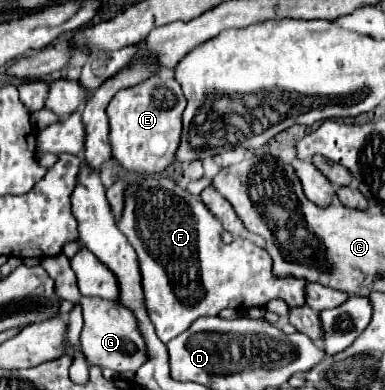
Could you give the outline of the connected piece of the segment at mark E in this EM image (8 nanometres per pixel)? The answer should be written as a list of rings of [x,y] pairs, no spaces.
[[[172,73],[154,75],[140,85],[116,93],[116,97],[108,105],[112,157],[128,171],[166,171],[174,163],[180,145],[184,107],[186,97]]]

